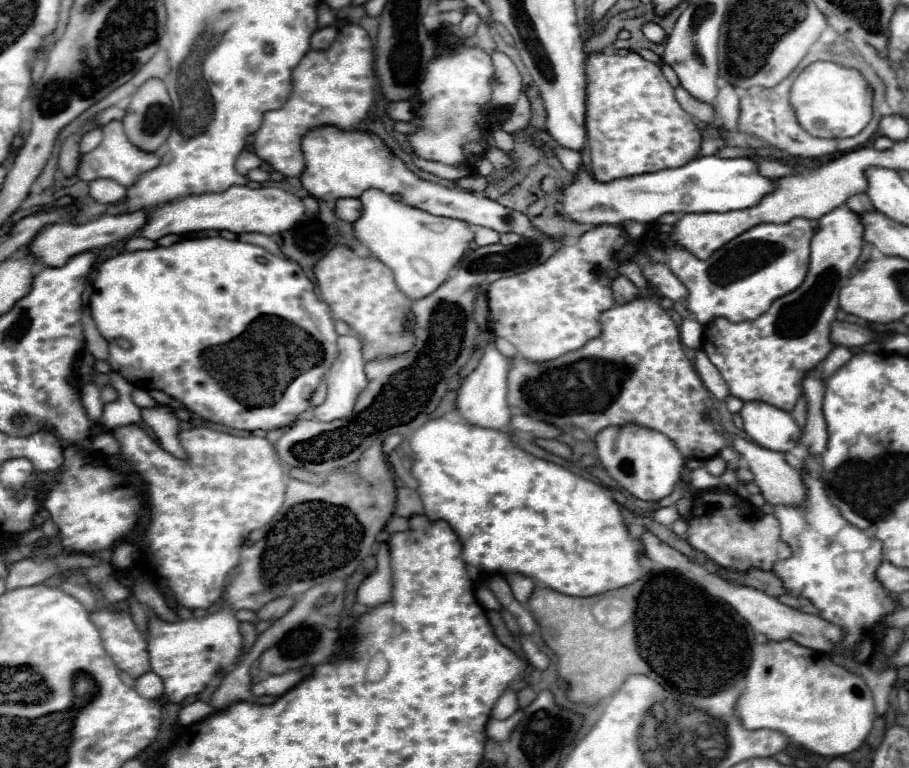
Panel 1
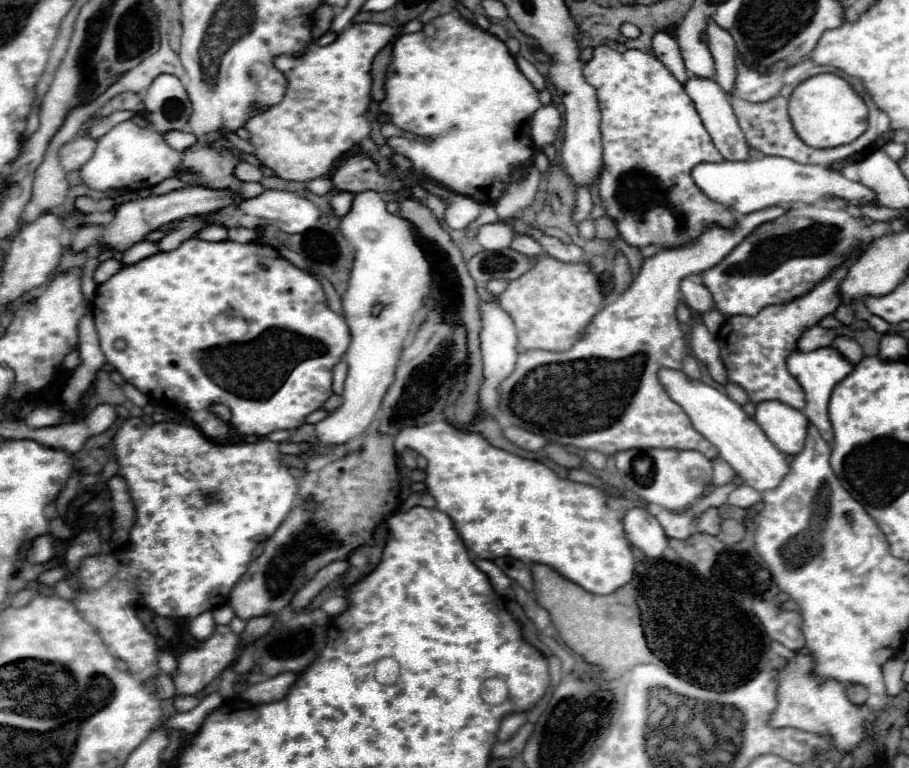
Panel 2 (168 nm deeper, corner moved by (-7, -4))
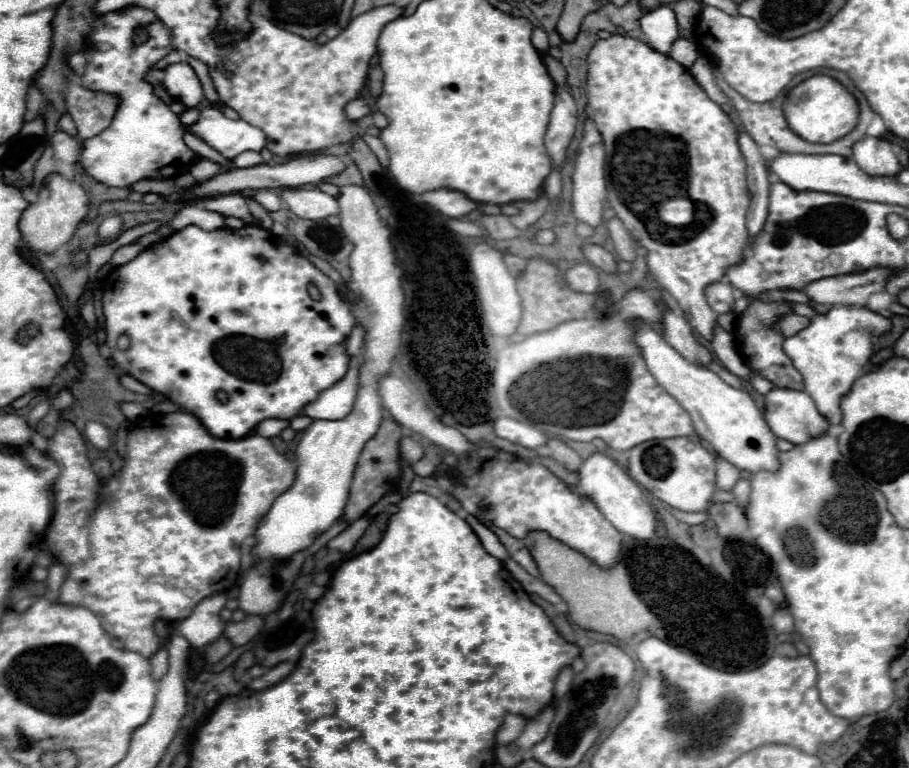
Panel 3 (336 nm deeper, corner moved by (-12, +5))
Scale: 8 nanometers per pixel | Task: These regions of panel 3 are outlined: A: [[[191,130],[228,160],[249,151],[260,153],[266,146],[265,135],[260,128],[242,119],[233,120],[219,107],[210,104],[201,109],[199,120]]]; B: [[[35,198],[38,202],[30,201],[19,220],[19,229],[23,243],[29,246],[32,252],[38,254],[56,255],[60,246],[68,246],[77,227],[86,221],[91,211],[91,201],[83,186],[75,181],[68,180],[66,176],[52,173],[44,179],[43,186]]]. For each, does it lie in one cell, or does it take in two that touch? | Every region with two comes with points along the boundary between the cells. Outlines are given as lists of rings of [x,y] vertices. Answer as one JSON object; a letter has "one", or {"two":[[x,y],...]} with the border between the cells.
{"A":"one","B":"one"}

